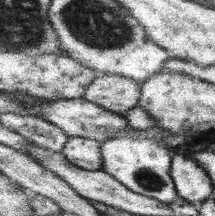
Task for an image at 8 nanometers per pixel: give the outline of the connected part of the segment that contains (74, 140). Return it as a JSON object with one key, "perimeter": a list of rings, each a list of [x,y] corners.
{"perimeter":[[[71,137],[64,148],[64,155],[82,169],[102,169],[102,141],[86,137]]]}

